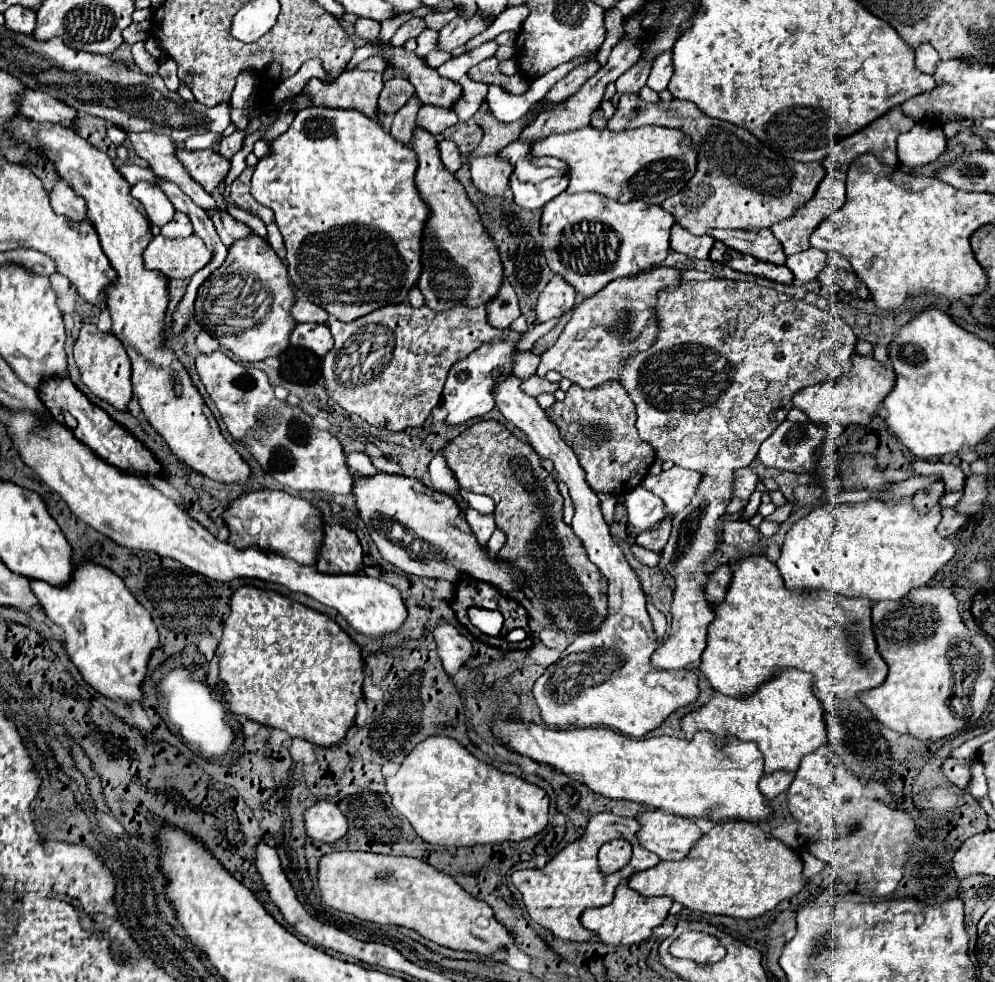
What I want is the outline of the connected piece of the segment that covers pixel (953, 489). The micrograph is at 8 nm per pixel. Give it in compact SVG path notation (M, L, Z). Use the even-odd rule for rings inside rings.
M905 452L907 459L913 463L913 471L917 475L937 475L945 483L945 493L941 497L941 507L955 507L961 491L963 491L963 481L965 475L963 471L953 465L953 463L943 463L943 461L919 461L918 458Z

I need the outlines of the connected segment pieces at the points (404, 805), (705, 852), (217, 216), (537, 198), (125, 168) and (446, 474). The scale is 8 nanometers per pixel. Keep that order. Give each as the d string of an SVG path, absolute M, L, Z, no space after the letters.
M427 737L415 745L399 771L393 777L385 779L387 793L393 799L395 809L409 819L417 835L435 845L477 845L477 843L503 843L503 841L523 841L539 833L547 825L549 797L545 789L523 781L511 773L503 773L497 767L471 755L459 741L451 737Z
M719 821L705 833L683 861L659 861L659 865L633 873L629 887L645 897L667 895L677 903L713 915L753 919L773 909L779 901L799 893L803 861L783 841L767 835L749 821Z
M227 211L211 213L211 219L213 219L215 229L217 229L217 233L219 233L219 237L221 237L221 241L223 241L225 247L231 247L231 243L241 241L243 237L253 235L253 231L245 223L235 221Z
M561 173L553 179L545 179L537 185L533 183L519 183L515 177L511 179L511 191L513 191L513 199L519 207L533 211L533 209L541 209L543 205L547 205L551 199L555 199L559 193L563 193L567 189L567 177Z
M123 163L123 165L119 165L119 173L121 173L131 185L135 185L137 181L151 181L155 187L159 187L157 175L155 175L151 169L143 169L143 167L137 167L137 165Z
M441 451L433 457L431 465L429 465L429 477L431 477L431 483L433 483L433 489L449 495L449 497L455 497L459 495L461 487L455 479L455 475L449 471L447 463L445 463L445 457L441 455Z

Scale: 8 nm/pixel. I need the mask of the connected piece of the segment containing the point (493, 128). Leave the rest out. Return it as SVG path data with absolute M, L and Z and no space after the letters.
M483 103L481 109L475 113L475 121L479 123L485 135L483 135L483 141L477 145L477 149L465 157L465 163L469 163L471 157L481 157L481 155L491 155L501 151L503 147L507 147L507 143L515 141L521 129L529 123L527 119L519 119L515 123L501 123L495 119L487 103Z

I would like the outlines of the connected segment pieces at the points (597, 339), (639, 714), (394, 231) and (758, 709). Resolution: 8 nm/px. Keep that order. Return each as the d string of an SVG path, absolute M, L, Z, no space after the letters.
M655 267L649 273L637 277L615 279L605 285L593 297L575 305L571 319L567 321L557 343L541 355L537 369L539 377L555 369L565 379L581 385L583 389L593 389L611 379L619 379L619 369L629 353L643 351L653 343L657 327L653 321L653 307L657 291L667 285L679 285L679 271L673 267Z
M511 375L511 377L507 377L507 381L501 381L499 385L495 385L493 397L495 397L497 409L501 411L501 415L507 421L511 421L515 427L519 427L529 437L531 447L537 451L537 455L541 459L551 459L555 463L555 471L557 471L559 479L569 487L569 495L575 505L575 517L573 517L571 527L573 527L575 535L583 541L583 545L589 553L589 559L601 569L601 573L609 581L609 617L607 617L607 621L601 625L601 629L597 633L579 635L561 653L561 657L545 669L545 673L533 685L533 697L541 709L541 719L547 727L571 729L571 727L597 727L599 725L599 727L611 727L611 729L621 731L623 735L629 735L629 737L643 737L647 731L655 729L669 713L695 701L695 697L699 693L697 677L689 671L659 671L659 669L651 667L649 657L657 649L657 639L655 639L655 631L651 627L649 613L645 609L647 599L645 599L645 593L639 585L639 577L629 567L621 549L615 545L615 541L609 533L609 525L603 519L601 503L599 503L595 491L591 489L591 485L587 485L583 467L579 465L573 449L569 449L565 445L565 441L559 437L559 431L547 419L545 411L537 403L537 399L527 397L519 389L519 385L521 385L521 381L515 375Z
M329 107L301 109L301 111L297 111L291 127L277 139L269 141L269 153L259 159L259 163L253 171L251 195L255 201L259 201L261 205L271 207L275 211L275 223L285 241L289 277L291 277L293 285L301 293L305 293L313 303L323 307L331 319L351 321L351 319L359 319L361 315L371 313L375 307L383 307L389 303L401 303L401 301L405 301L407 291L417 283L419 271L421 271L421 229L425 225L429 211L417 193L417 187L413 181L415 169L417 169L417 157L415 157L413 149L395 141L389 133L385 133L381 129L381 125L377 121L369 119L361 111L351 111L351 109L329 109Z
M781 669L781 673L775 673L775 677L767 679L751 695L727 697L715 693L703 707L681 719L681 729L685 731L685 739L693 739L697 731L707 729L719 743L723 743L727 735L735 735L741 741L755 741L765 759L765 773L777 769L797 771L803 755L827 743L827 713L823 713L821 701L815 697L809 673Z

